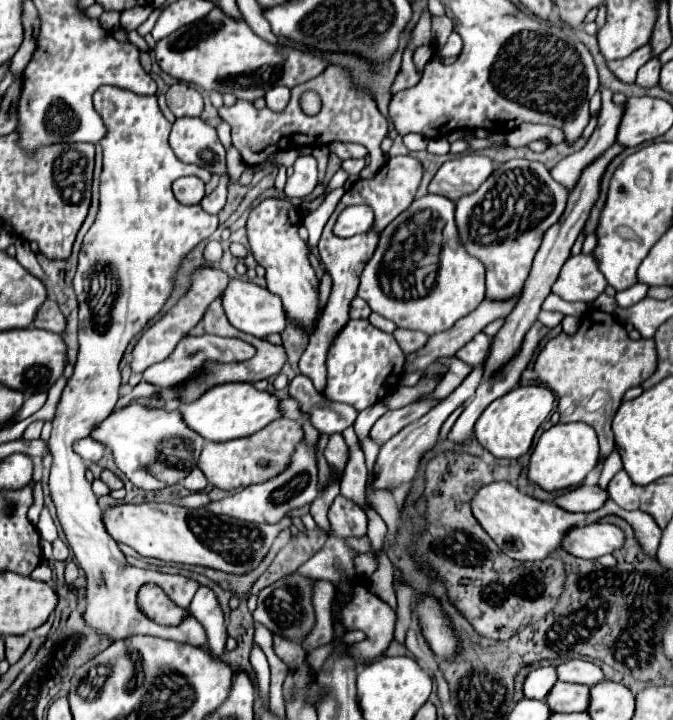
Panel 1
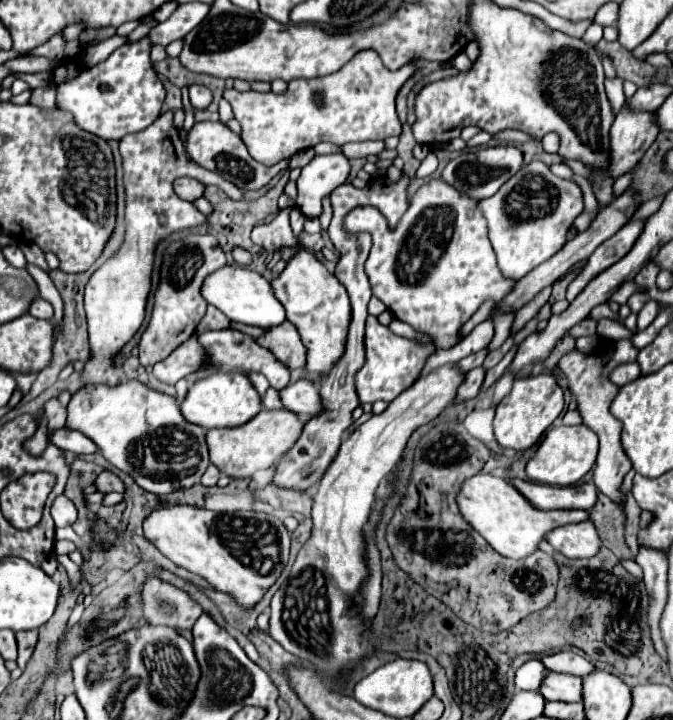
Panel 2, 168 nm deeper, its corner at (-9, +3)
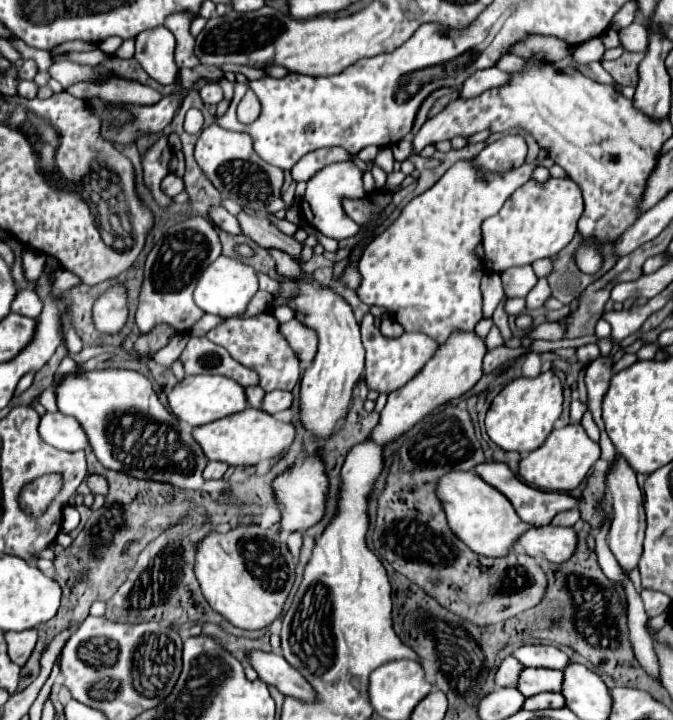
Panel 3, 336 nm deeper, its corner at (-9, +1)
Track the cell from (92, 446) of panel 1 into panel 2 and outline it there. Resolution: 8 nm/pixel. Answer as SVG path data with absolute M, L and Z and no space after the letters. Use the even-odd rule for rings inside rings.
M66 425L60 429L54 429L48 433L48 439L52 445L56 445L62 451L70 451L74 455L86 455L86 453L96 453L98 447L80 431L68 429Z

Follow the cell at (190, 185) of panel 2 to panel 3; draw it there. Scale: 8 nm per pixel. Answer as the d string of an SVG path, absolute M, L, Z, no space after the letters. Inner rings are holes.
M174 173L166 175L166 179L162 181L162 191L166 195L170 195L170 197L176 197L178 193L184 191L184 179L178 177L178 175L174 175Z

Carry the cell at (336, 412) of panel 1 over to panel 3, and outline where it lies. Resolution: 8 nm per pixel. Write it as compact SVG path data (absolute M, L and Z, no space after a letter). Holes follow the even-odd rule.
M270 391L270 393L266 393L266 397L262 401L262 409L270 415L276 415L276 413L288 409L292 401L294 401L294 395L290 391Z

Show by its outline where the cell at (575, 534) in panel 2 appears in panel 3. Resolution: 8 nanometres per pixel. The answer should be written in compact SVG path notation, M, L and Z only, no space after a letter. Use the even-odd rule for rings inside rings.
M534 527L522 539L520 547L532 557L544 557L552 563L564 563L578 547L578 535L570 527Z

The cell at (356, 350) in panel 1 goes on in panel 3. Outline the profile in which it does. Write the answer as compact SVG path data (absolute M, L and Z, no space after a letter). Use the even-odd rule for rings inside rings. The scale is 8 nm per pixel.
M366 313L362 317L360 329L362 329L362 343L366 349L366 385L368 385L368 391L378 391L378 393L390 395L398 387L404 387L410 379L414 379L414 375L418 375L418 371L422 371L422 367L434 357L434 353L440 347L434 339L430 339L424 333L404 333L404 335L394 337L394 339L384 337L380 333L380 329L374 327L374 317L370 313Z

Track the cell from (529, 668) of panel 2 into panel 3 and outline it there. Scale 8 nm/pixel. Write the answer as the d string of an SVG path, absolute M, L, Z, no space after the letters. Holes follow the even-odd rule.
M506 657L506 659L502 661L502 665L498 667L498 675L496 675L498 687L516 687L522 669L524 669L524 665L518 663L518 659Z

